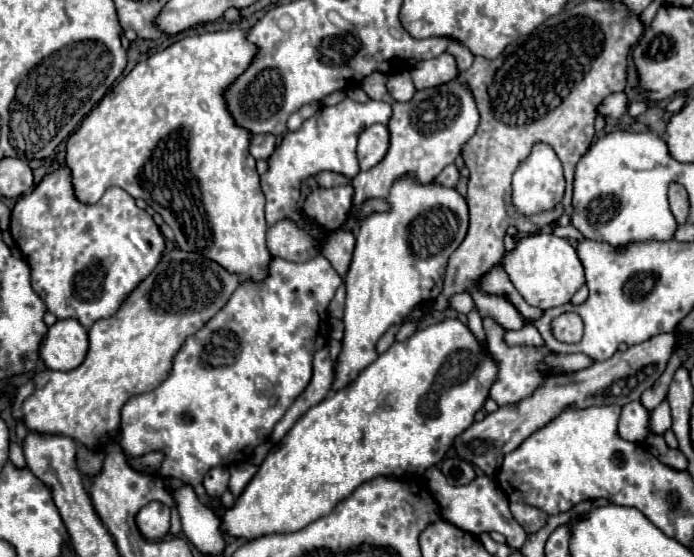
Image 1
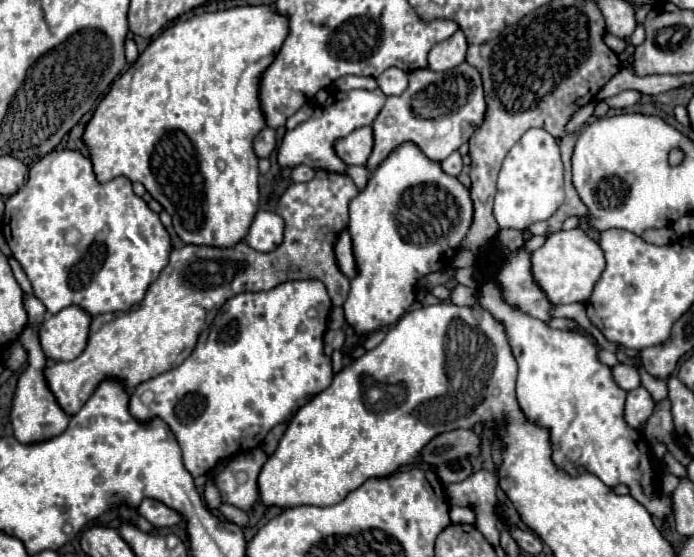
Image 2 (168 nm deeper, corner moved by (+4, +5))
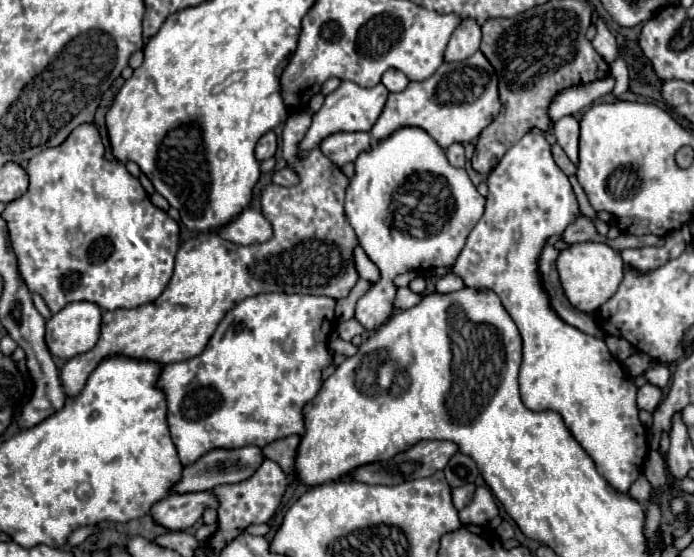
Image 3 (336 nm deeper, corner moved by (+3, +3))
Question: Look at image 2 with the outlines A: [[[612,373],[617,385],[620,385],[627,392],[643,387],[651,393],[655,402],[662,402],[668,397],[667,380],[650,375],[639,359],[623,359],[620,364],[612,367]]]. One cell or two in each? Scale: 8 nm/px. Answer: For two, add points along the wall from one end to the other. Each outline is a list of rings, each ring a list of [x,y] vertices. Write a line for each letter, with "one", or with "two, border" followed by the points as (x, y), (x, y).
A: two, border (622, 362), (636, 369), (642, 386)

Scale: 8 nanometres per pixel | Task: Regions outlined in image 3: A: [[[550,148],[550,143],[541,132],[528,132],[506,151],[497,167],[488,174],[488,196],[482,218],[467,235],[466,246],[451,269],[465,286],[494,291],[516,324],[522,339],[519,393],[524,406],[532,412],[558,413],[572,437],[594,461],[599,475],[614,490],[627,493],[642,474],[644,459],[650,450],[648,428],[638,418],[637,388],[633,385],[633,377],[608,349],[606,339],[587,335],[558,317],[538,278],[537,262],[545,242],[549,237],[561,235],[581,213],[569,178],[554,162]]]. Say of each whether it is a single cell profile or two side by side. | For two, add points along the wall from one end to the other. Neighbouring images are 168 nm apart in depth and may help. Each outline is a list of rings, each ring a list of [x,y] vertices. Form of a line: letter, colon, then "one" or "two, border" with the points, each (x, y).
A: one

